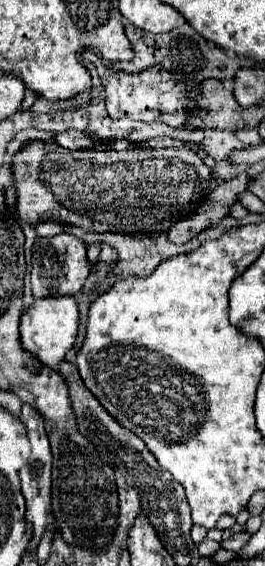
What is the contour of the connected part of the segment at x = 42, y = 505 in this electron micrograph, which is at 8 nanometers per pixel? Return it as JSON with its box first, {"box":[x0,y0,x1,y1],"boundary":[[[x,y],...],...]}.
{"box":[19,404,53,546],"boundary":[[[23,404],[21,420],[25,422],[25,428],[27,428],[27,436],[29,436],[29,444],[31,444],[31,456],[29,456],[27,464],[21,468],[19,476],[21,476],[21,490],[23,490],[23,496],[27,500],[25,518],[33,526],[31,546],[37,546],[43,530],[53,524],[53,518],[49,514],[49,510],[51,510],[51,498],[49,498],[49,492],[51,492],[51,448],[49,448],[49,440],[45,434],[43,416],[39,416],[39,412],[35,412],[35,408],[31,408],[29,404]]]}

